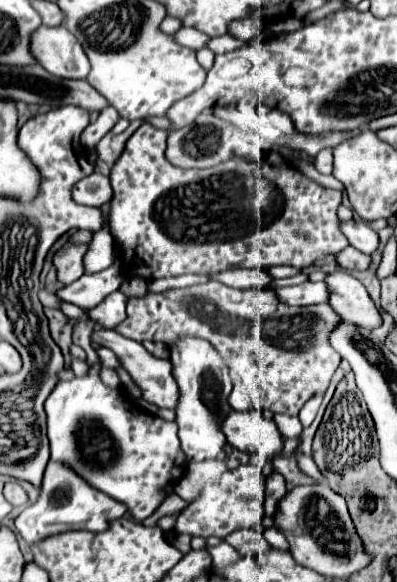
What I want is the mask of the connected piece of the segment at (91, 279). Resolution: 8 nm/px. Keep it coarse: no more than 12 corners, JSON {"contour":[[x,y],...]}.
{"contour":[[115,261],[57,291],[63,301],[89,311],[123,283]]}

